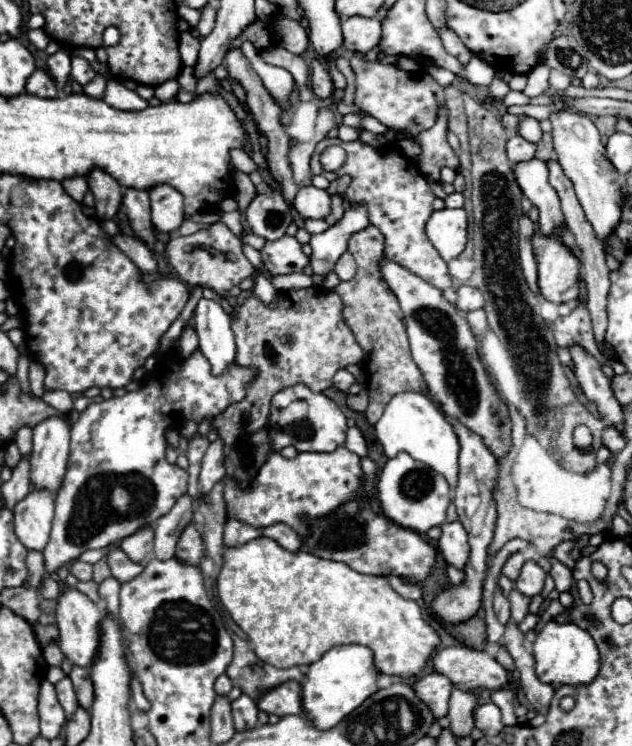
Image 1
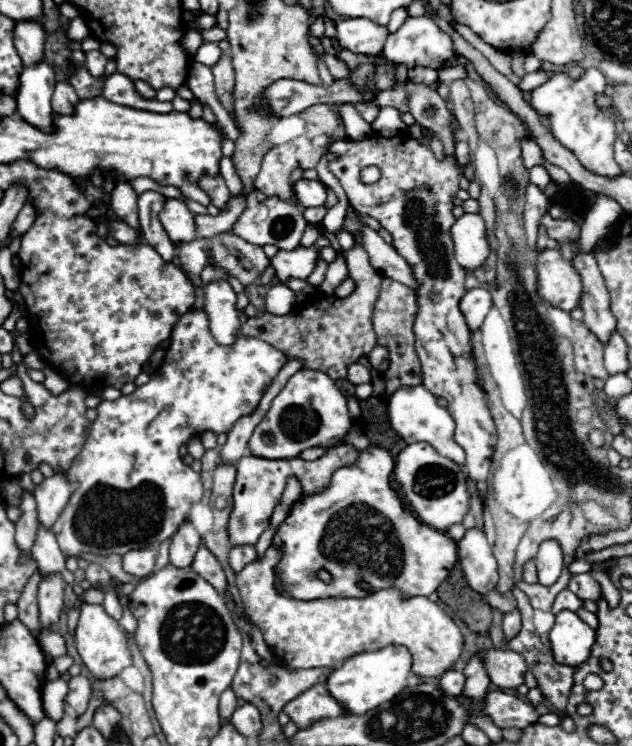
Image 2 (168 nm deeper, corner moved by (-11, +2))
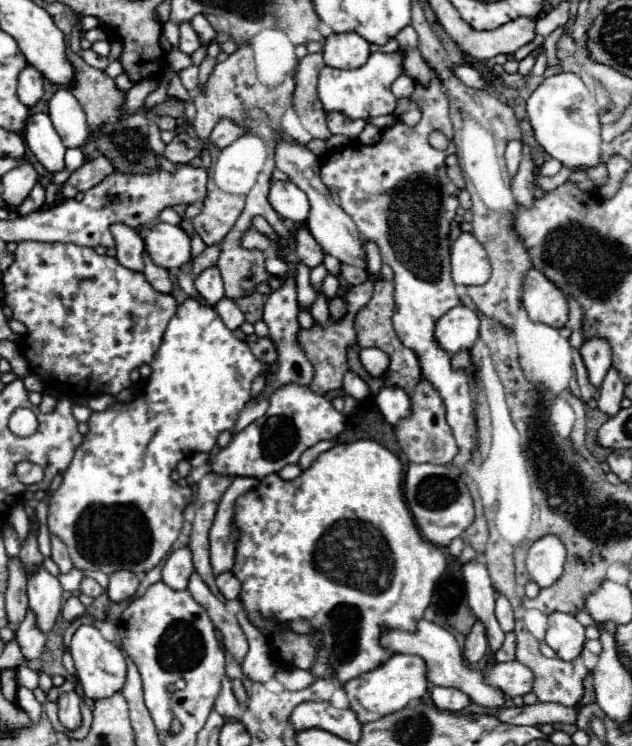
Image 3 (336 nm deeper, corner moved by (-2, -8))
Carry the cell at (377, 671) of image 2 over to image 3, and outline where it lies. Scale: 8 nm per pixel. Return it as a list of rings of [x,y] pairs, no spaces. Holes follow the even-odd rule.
[[[395,653],[385,665],[351,679],[345,685],[347,697],[349,697],[349,705],[351,709],[357,713],[361,723],[369,723],[369,721],[377,721],[385,715],[391,715],[399,709],[403,709],[409,701],[413,699],[421,699],[427,691],[429,691],[429,681],[427,681],[427,665],[421,657],[417,655],[403,655],[403,653]]]

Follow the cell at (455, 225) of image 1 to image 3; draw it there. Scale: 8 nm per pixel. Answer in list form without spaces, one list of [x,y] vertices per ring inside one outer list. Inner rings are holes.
[[[461,233],[451,251],[451,277],[457,285],[483,285],[491,277],[491,265],[483,245],[471,235]]]

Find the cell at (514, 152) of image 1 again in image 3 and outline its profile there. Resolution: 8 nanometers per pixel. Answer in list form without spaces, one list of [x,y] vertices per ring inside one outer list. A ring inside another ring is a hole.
[[[509,141],[507,149],[505,149],[505,161],[507,161],[507,169],[511,175],[517,173],[519,161],[521,161],[521,141]]]

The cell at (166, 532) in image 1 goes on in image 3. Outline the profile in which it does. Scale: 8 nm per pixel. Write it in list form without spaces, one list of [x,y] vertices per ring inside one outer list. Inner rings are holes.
[[[187,547],[173,551],[165,565],[163,565],[163,583],[171,589],[187,589],[189,577],[193,573],[193,561],[191,551]]]

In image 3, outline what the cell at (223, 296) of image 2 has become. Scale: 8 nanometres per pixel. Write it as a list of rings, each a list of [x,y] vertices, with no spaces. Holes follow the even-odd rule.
[[[217,265],[207,267],[197,279],[195,279],[195,287],[201,293],[201,297],[209,303],[215,305],[219,299],[223,299],[223,279],[219,275]]]

